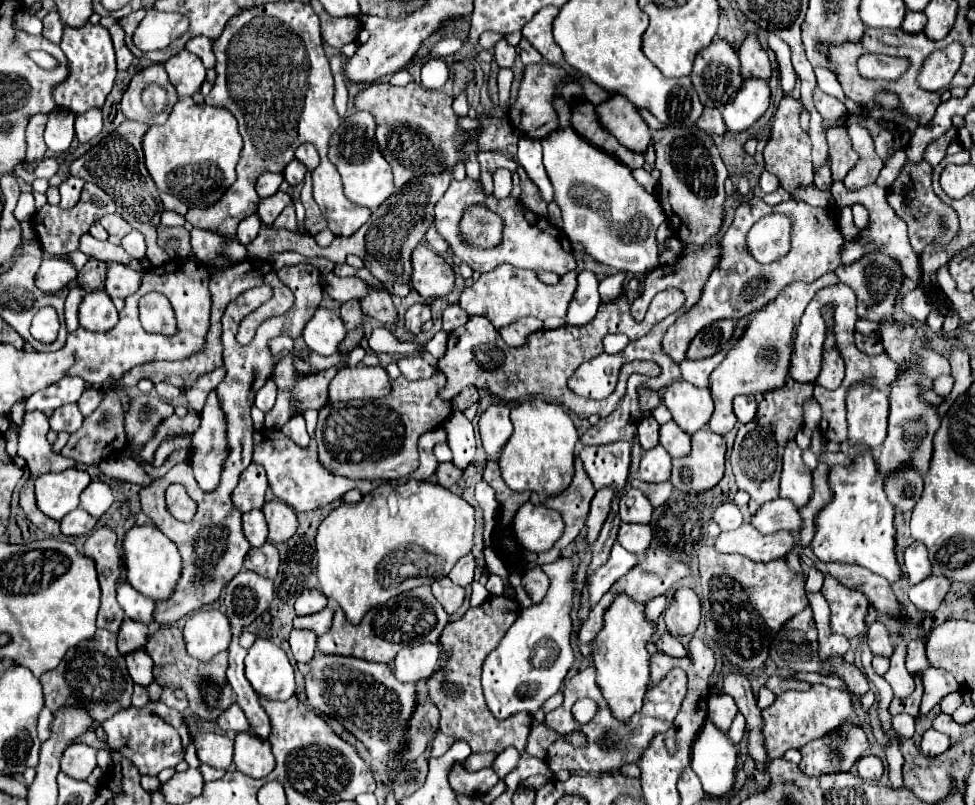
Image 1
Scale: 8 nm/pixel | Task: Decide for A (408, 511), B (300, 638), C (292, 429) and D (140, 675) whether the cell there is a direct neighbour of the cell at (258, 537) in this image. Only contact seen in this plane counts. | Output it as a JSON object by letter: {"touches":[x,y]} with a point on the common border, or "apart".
{"A":"apart","B":"apart","C":"apart","D":"apart"}

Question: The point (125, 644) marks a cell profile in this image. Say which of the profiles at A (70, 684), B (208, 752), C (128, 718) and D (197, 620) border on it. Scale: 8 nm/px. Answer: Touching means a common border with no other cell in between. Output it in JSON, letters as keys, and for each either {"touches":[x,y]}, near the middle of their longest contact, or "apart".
{"A":{"touches":[117,645]},"B":"apart","C":"apart","D":"apart"}

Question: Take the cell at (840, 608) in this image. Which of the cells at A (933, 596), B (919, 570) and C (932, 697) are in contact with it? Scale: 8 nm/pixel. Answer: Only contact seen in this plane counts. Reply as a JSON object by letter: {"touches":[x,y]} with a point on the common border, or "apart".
{"A":"apart","B":"apart","C":"apart"}

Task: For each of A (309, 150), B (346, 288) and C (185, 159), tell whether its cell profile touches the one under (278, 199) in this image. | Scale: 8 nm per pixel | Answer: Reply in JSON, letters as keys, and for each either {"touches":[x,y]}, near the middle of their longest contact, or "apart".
{"A":"apart","B":"apart","C":"apart"}

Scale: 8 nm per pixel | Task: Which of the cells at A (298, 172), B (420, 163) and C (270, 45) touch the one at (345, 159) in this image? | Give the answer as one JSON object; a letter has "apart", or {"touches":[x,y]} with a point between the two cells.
{"A":"apart","B":{"touches":[377,143]},"C":{"touches":[339,173]}}

